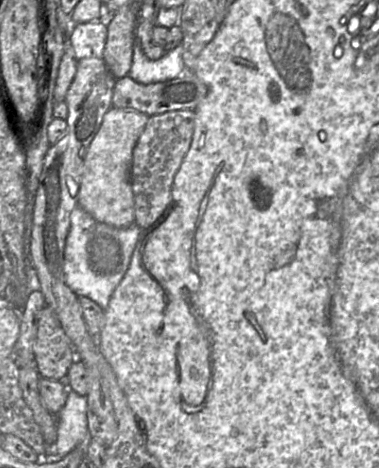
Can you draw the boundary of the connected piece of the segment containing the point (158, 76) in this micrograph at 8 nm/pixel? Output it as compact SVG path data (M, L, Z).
M134 43L133 52L128 76L137 83L147 85L172 80L186 70L182 59L182 44L168 51L158 60L148 59L139 43Z

